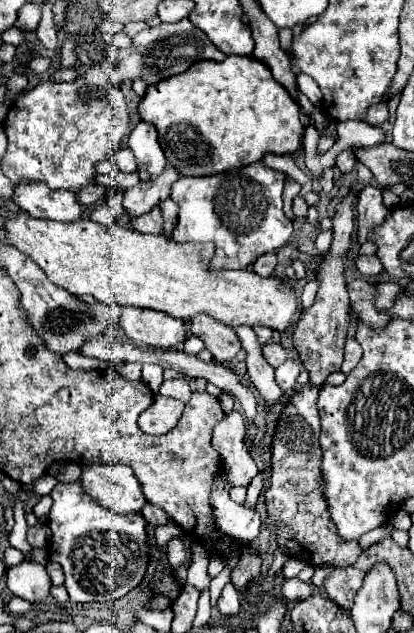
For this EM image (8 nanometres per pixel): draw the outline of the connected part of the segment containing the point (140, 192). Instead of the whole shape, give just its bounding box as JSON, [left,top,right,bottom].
[122,164,178,220]

